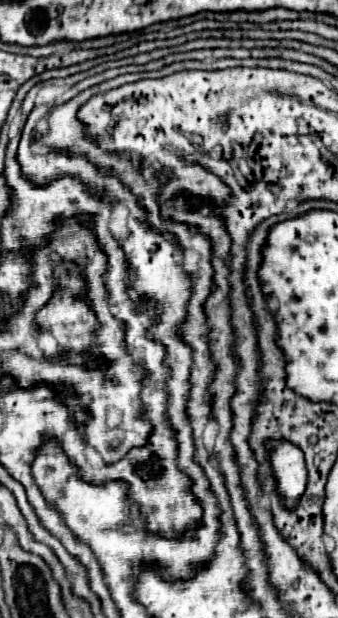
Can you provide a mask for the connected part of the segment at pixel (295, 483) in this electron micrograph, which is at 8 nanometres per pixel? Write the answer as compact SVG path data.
M274 441L270 443L270 461L284 505L294 507L306 489L306 465L302 451L290 441Z

